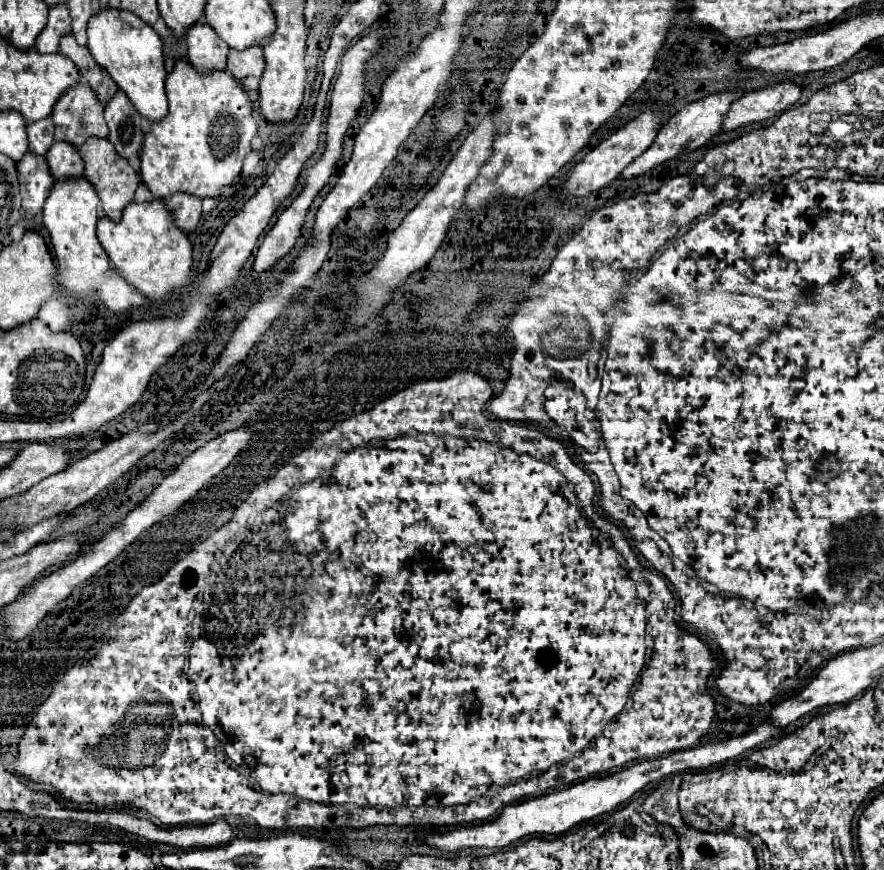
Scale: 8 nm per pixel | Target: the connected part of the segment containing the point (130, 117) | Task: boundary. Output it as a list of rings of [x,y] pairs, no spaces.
[[[118,91],[116,97],[104,107],[104,119],[110,129],[110,143],[114,145],[118,157],[132,159],[142,149],[142,117],[132,109],[132,103],[124,93]]]

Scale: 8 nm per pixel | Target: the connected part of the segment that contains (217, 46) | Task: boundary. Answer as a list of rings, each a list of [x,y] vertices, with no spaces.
[[[196,23],[192,31],[186,33],[188,39],[188,57],[196,71],[210,73],[212,69],[226,69],[228,45],[214,37],[212,29],[204,23]]]

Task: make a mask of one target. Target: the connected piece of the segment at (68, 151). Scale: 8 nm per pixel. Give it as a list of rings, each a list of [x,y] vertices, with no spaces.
[[[60,141],[54,143],[48,151],[48,167],[56,181],[60,179],[78,179],[84,175],[84,163],[80,161],[78,149],[72,149],[72,145]]]

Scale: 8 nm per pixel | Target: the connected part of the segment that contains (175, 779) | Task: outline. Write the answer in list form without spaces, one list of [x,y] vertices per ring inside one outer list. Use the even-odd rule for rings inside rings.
[[[454,371],[454,373],[450,373],[450,375],[446,375],[446,377],[440,377],[440,379],[422,379],[422,381],[418,381],[418,383],[412,383],[412,385],[408,385],[408,387],[406,387],[406,389],[400,389],[400,391],[396,391],[396,393],[394,393],[394,395],[390,395],[390,397],[386,397],[386,399],[382,399],[382,401],[380,401],[380,403],[376,403],[376,405],[375,405],[375,406],[374,406],[374,407],[373,407],[373,408],[372,408],[372,409],[371,409],[371,410],[369,410],[369,411],[366,411],[366,412],[364,412],[364,413],[361,413],[361,414],[358,414],[358,415],[355,415],[355,416],[353,416],[353,417],[351,417],[351,418],[348,418],[348,419],[345,419],[345,420],[343,420],[343,421],[341,421],[341,422],[340,422],[340,423],[338,423],[338,425],[336,425],[336,427],[332,427],[332,429],[330,429],[330,431],[326,431],[326,433],[322,433],[322,435],[320,435],[320,437],[318,437],[318,439],[314,439],[314,441],[312,441],[312,443],[308,443],[308,445],[306,445],[306,447],[304,447],[304,449],[302,449],[302,451],[300,451],[300,453],[298,453],[298,455],[286,455],[286,459],[288,459],[288,461],[286,461],[286,463],[284,463],[284,467],[280,467],[280,469],[278,469],[278,471],[276,471],[276,475],[274,475],[274,477],[268,477],[268,479],[264,479],[264,481],[262,481],[262,483],[260,483],[260,485],[256,485],[256,489],[254,489],[254,491],[252,491],[252,493],[250,493],[250,497],[248,497],[248,499],[246,499],[246,501],[244,501],[244,503],[242,503],[242,505],[240,505],[240,507],[238,507],[238,509],[236,509],[236,511],[234,511],[234,515],[232,515],[232,519],[230,519],[230,521],[228,521],[228,523],[226,523],[226,525],[222,525],[222,527],[220,527],[220,529],[218,529],[218,531],[214,531],[214,533],[212,533],[212,535],[210,535],[210,537],[206,537],[206,539],[204,539],[204,541],[200,541],[200,543],[196,543],[196,545],[194,545],[194,549],[192,549],[192,551],[190,551],[190,553],[186,553],[186,557],[182,557],[182,559],[180,559],[180,561],[178,561],[178,563],[174,563],[174,565],[172,565],[172,569],[168,569],[168,571],[166,571],[166,575],[164,575],[164,577],[162,577],[162,579],[160,579],[160,581],[156,581],[156,583],[152,583],[152,585],[146,585],[146,587],[144,587],[144,589],[142,589],[142,591],[138,591],[138,593],[136,593],[136,595],[134,595],[134,597],[132,597],[132,601],[130,601],[130,603],[128,603],[128,607],[126,607],[126,609],[124,609],[124,611],[122,611],[122,613],[120,613],[120,615],[116,615],[116,617],[114,617],[114,619],[112,619],[112,623],[110,623],[110,627],[108,627],[108,631],[106,631],[106,633],[104,633],[104,637],[102,637],[102,641],[100,641],[100,643],[98,643],[98,649],[96,649],[96,651],[94,651],[94,653],[90,653],[90,655],[88,655],[88,657],[82,657],[82,659],[78,659],[78,663],[76,663],[76,665],[72,665],[72,667],[70,667],[70,669],[68,669],[68,671],[66,671],[66,673],[64,673],[64,675],[62,675],[62,677],[60,677],[60,679],[58,679],[58,681],[56,681],[56,685],[54,685],[54,687],[52,687],[52,693],[50,693],[50,695],[48,695],[48,697],[46,697],[46,699],[44,699],[44,701],[42,701],[42,705],[40,705],[40,707],[38,707],[38,709],[36,709],[36,713],[34,713],[34,717],[32,717],[32,719],[30,719],[30,723],[28,723],[28,725],[26,725],[26,731],[24,731],[24,735],[22,735],[22,737],[20,737],[20,741],[18,741],[18,755],[16,755],[16,759],[14,759],[14,765],[12,765],[12,773],[14,773],[14,775],[22,775],[22,777],[26,777],[26,779],[30,779],[30,781],[36,781],[36,783],[46,783],[46,785],[52,785],[52,787],[54,787],[54,791],[56,791],[56,793],[58,793],[58,795],[60,795],[60,799],[66,799],[66,801],[72,801],[72,803],[78,803],[78,805],[88,805],[88,803],[92,803],[92,805],[96,805],[96,807],[100,807],[100,809],[118,809],[118,807],[136,807],[136,809],[142,809],[142,811],[146,811],[146,813],[150,813],[150,815],[154,815],[154,817],[156,817],[156,819],[160,819],[160,823],[164,823],[164,825],[190,825],[190,823],[210,823],[210,821],[214,821],[214,819],[218,819],[218,817],[228,817],[228,816],[229,816],[229,815],[237,815],[237,816],[242,816],[242,817],[247,817],[247,816],[248,816],[248,817],[250,817],[250,818],[253,818],[253,819],[256,819],[256,823],[258,823],[258,825],[260,825],[260,827],[262,827],[262,829],[298,829],[298,827],[314,827],[314,829],[324,829],[324,827],[342,827],[342,825],[344,825],[344,809],[340,809],[340,805],[346,805],[346,803],[350,803],[350,805],[356,805],[356,807],[388,807],[388,809],[396,809],[396,807],[420,807],[420,805],[422,805],[422,807],[420,807],[420,809],[398,809],[398,815],[394,815],[394,825],[468,825],[468,823],[472,823],[472,821],[474,821],[474,823],[480,823],[480,821],[488,821],[488,819],[492,819],[492,817],[494,817],[494,815],[496,815],[496,813],[498,813],[498,811],[500,811],[500,809],[504,809],[504,805],[512,805],[512,803],[516,803],[516,801],[520,801],[520,799],[522,799],[522,781],[520,781],[520,779],[524,779],[524,777],[530,777],[530,773],[532,773],[532,775],[536,775],[536,796],[537,796],[537,795],[540,795],[540,794],[544,794],[544,793],[547,793],[547,792],[548,792],[548,790],[549,790],[549,789],[558,789],[558,787],[560,787],[560,785],[568,785],[568,784],[570,784],[570,783],[572,783],[572,782],[576,782],[576,781],[580,781],[580,780],[582,780],[582,779],[587,779],[587,778],[589,778],[589,777],[590,777],[590,776],[594,776],[594,775],[596,775],[596,774],[594,774],[594,773],[597,773],[597,774],[599,774],[599,773],[606,773],[606,771],[610,771],[610,769],[618,769],[618,767],[622,767],[622,765],[628,765],[628,763],[634,763],[634,761],[642,761],[642,759],[652,759],[652,757],[660,757],[660,755],[666,755],[666,753],[672,753],[672,751],[680,751],[680,749],[686,749],[686,747],[694,747],[694,743],[696,743],[696,741],[698,741],[698,739],[700,739],[700,737],[704,737],[704,735],[706,735],[706,733],[708,733],[708,729],[710,729],[710,723],[712,723],[712,717],[714,717],[714,697],[712,697],[712,695],[710,695],[710,689],[708,689],[708,677],[712,677],[712,675],[714,675],[714,671],[716,671],[716,669],[718,669],[718,667],[720,667],[720,665],[718,665],[718,659],[716,659],[716,655],[714,655],[714,649],[712,649],[712,647],[710,647],[710,645],[708,645],[708,643],[706,643],[706,641],[700,641],[700,639],[694,639],[694,637],[696,637],[696,635],[692,635],[692,633],[690,633],[690,631],[688,631],[688,629],[686,629],[686,627],[682,627],[682,621],[680,621],[680,619],[676,619],[676,611],[674,611],[674,607],[676,607],[676,599],[674,599],[674,595],[672,595],[672,591],[670,591],[670,589],[668,589],[668,585],[666,585],[666,581],[664,581],[664,579],[662,579],[662,577],[660,577],[660,575],[658,575],[658,573],[656,573],[656,571],[648,571],[648,569],[644,569],[644,567],[640,567],[640,565],[638,565],[638,567],[636,567],[636,569],[632,569],[632,571],[630,571],[630,577],[632,577],[632,579],[630,579],[630,577],[628,577],[628,571],[626,571],[626,569],[624,569],[624,565],[622,565],[622,563],[620,563],[620,561],[618,561],[618,553],[616,553],[616,549],[614,549],[614,545],[612,545],[612,541],[610,541],[610,539],[608,539],[608,535],[602,535],[602,533],[600,533],[600,531],[604,531],[604,533],[610,533],[610,537],[626,537],[626,535],[624,535],[624,533],[622,533],[622,529],[620,529],[620,527],[616,527],[616,525],[614,525],[614,523],[610,523],[610,521],[608,521],[608,519],[602,519],[602,513],[600,513],[600,511],[598,511],[598,509],[596,509],[596,505],[594,505],[594,495],[596,495],[596,487],[594,487],[594,483],[592,483],[592,479],[591,479],[591,478],[590,478],[590,476],[589,476],[589,474],[588,474],[588,473],[587,473],[587,472],[586,472],[586,471],[585,471],[585,470],[583,470],[583,469],[582,469],[582,468],[580,468],[580,467],[579,467],[579,466],[578,466],[578,465],[577,465],[577,464],[575,464],[575,463],[574,463],[574,462],[573,462],[573,461],[572,461],[572,459],[571,459],[571,458],[570,458],[570,456],[569,456],[569,454],[568,454],[568,451],[566,451],[566,447],[564,447],[564,445],[562,445],[562,443],[558,443],[558,441],[554,441],[554,439],[552,439],[552,438],[550,438],[550,437],[548,437],[548,435],[544,435],[544,433],[540,433],[540,431],[536,431],[536,430],[535,430],[535,429],[529,429],[529,428],[528,428],[528,427],[525,427],[525,426],[523,426],[523,425],[521,425],[521,426],[520,426],[520,425],[519,425],[519,424],[517,424],[517,423],[514,423],[514,424],[512,424],[512,423],[509,423],[509,422],[507,422],[507,421],[502,421],[502,420],[500,420],[500,419],[498,419],[498,418],[495,418],[495,417],[493,417],[493,416],[491,416],[491,415],[486,415],[486,417],[484,417],[484,407],[486,407],[486,401],[488,401],[488,399],[492,399],[492,395],[494,395],[494,391],[492,391],[492,387],[490,387],[490,381],[488,381],[488,379],[486,379],[486,377],[482,377],[482,375],[478,375],[478,373],[474,373],[474,371]],[[576,495],[578,495],[578,499],[580,499],[580,503],[582,503],[582,509],[584,509],[584,513],[586,513],[586,517],[588,517],[588,519],[590,519],[590,521],[592,521],[592,523],[590,523],[590,521],[588,521],[588,519],[586,519],[586,517],[584,517],[584,513],[582,513],[582,509],[580,509],[580,507],[578,507],[578,501],[576,501]],[[646,609],[648,609],[648,617],[650,617],[650,629],[652,629],[652,631],[650,631],[650,633],[652,633],[652,637],[654,637],[654,655],[652,655],[652,659],[650,659],[650,661],[648,661],[648,665],[646,665]],[[682,635],[688,635],[688,637],[692,637],[692,639],[694,639],[694,641],[692,641],[692,639],[690,639],[690,641],[680,641],[680,639],[682,639]],[[630,695],[632,695],[632,703],[630,703],[630,709],[628,709],[628,711],[624,711],[624,713],[622,713],[622,709],[624,709],[624,707],[626,707],[626,703],[628,703],[628,697],[630,697]],[[620,697],[624,697],[624,699],[626,699],[626,701],[624,701],[624,705],[622,705],[622,701],[620,701]]]

